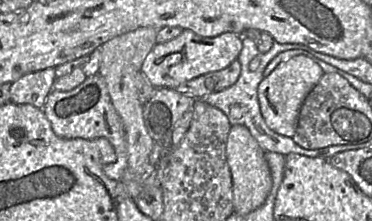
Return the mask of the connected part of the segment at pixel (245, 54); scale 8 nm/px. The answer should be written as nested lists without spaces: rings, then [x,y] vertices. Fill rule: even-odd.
[[[243,37],[242,42],[243,47],[238,56],[238,60],[241,64],[241,74],[237,82],[222,91],[205,95],[200,99],[205,103],[208,103],[224,112],[224,114],[228,117],[228,120],[232,126],[242,125],[247,127],[251,135],[256,139],[259,146],[265,152],[280,153],[284,156],[288,154],[298,154],[305,156],[305,152],[309,152],[309,149],[304,149],[300,147],[293,141],[292,137],[282,136],[274,132],[267,126],[260,111],[257,91],[259,84],[265,78],[263,75],[265,68],[269,64],[269,62],[273,58],[275,58],[279,53],[290,50],[305,50],[306,52],[312,54],[313,51],[309,49],[307,46],[302,44],[290,44],[290,43],[281,44],[274,41],[271,49],[268,52],[260,53],[258,50],[257,43],[254,40],[248,37]],[[255,58],[259,58],[260,65],[256,69],[256,71],[252,71],[250,69],[250,63]]]

